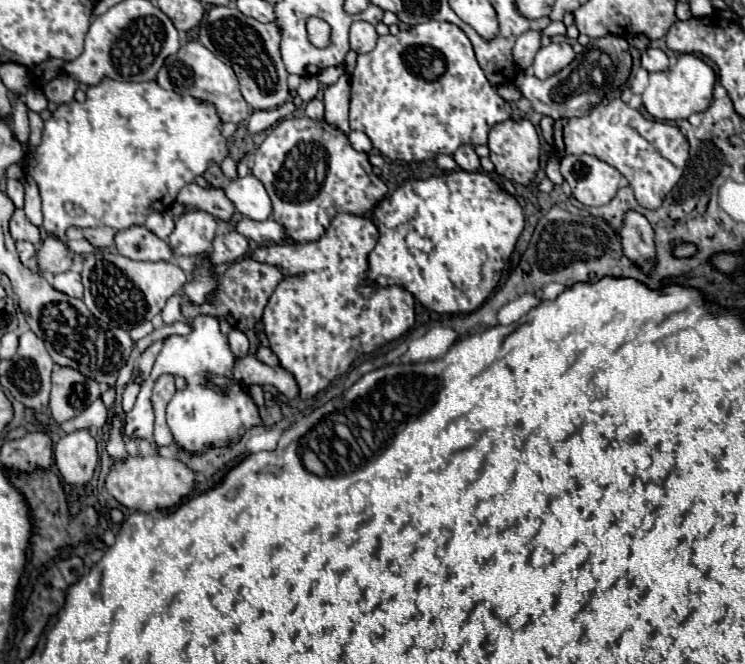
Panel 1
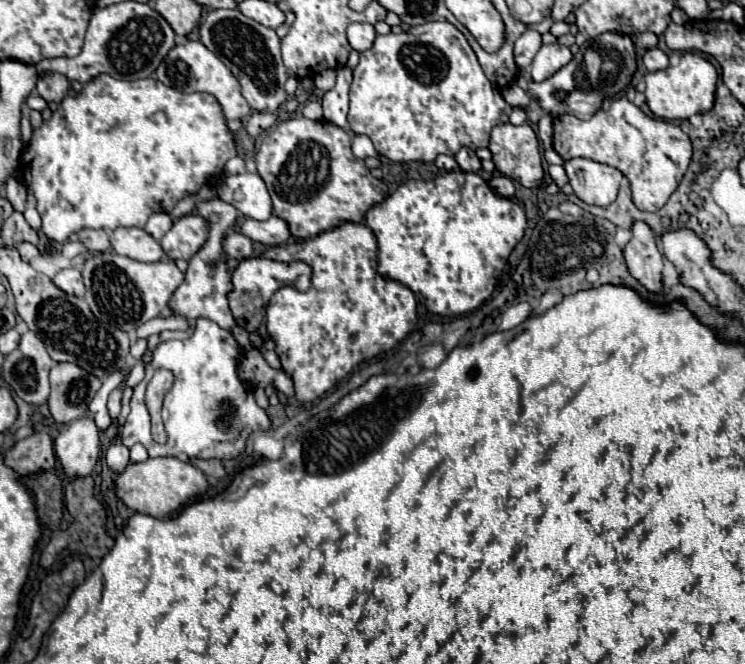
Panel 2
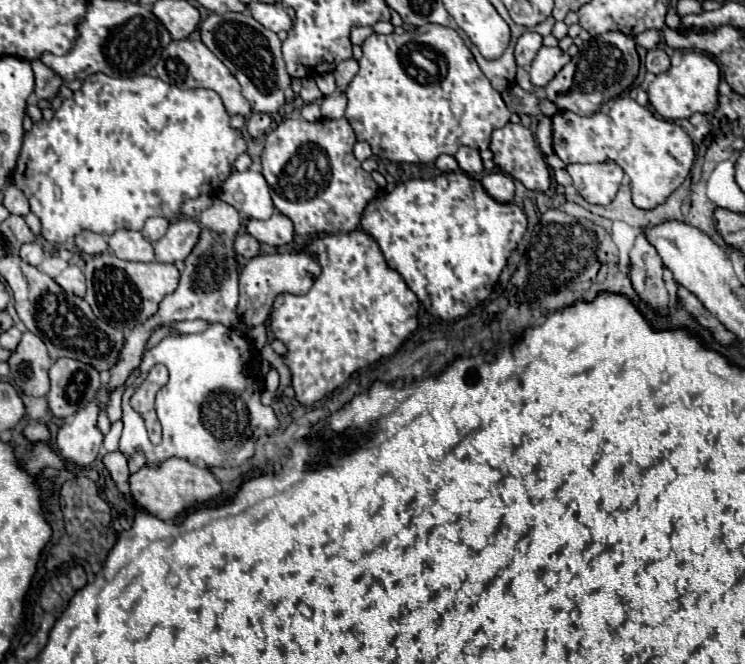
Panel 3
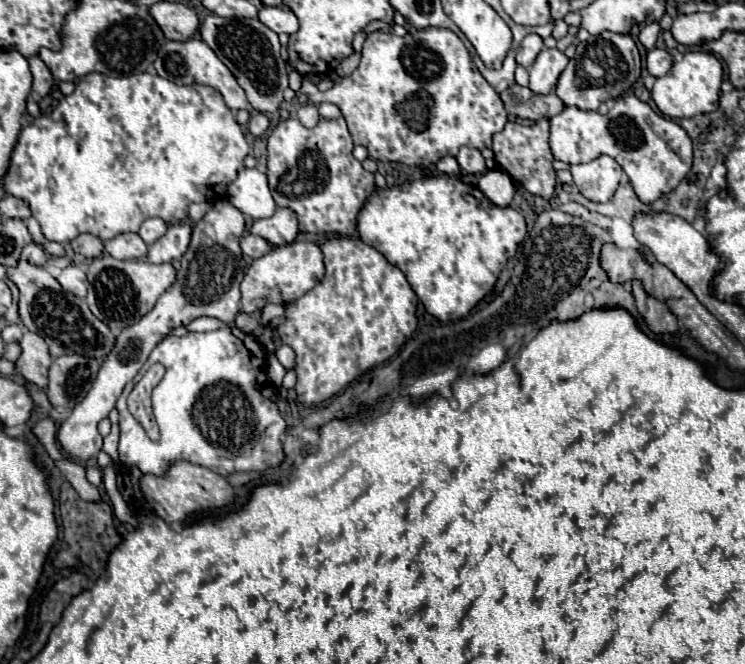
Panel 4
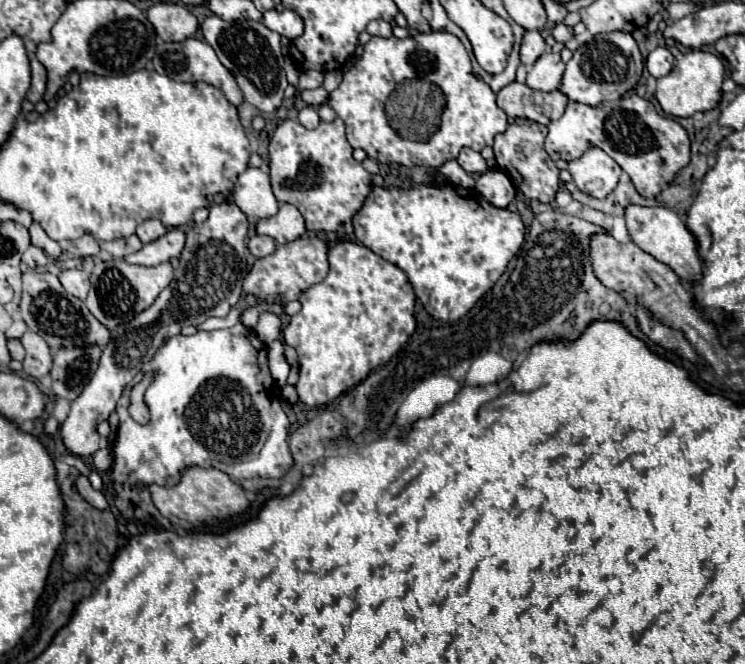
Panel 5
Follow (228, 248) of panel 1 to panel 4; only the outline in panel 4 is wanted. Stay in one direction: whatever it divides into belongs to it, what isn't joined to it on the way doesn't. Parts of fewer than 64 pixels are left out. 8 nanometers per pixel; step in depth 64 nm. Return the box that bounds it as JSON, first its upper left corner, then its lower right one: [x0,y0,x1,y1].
[240,234,272,258]

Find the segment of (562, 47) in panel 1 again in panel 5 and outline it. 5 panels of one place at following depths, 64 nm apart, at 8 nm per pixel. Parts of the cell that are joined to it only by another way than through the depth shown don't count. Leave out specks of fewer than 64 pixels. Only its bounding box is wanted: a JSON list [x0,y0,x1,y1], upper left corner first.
[526,52,564,92]

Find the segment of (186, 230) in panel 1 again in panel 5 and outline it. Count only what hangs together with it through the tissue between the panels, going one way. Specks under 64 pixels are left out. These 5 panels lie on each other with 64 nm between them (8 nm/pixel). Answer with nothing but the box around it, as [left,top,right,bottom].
[122,228,184,266]

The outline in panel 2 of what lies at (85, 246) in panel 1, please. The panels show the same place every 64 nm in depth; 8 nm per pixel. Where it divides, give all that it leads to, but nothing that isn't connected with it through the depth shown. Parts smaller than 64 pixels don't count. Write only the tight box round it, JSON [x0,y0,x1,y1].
[60,240,86,258]

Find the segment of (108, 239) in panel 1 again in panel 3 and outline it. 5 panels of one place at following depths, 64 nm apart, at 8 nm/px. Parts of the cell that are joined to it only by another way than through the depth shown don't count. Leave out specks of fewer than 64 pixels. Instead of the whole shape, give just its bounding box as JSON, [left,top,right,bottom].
[74,232,108,254]

